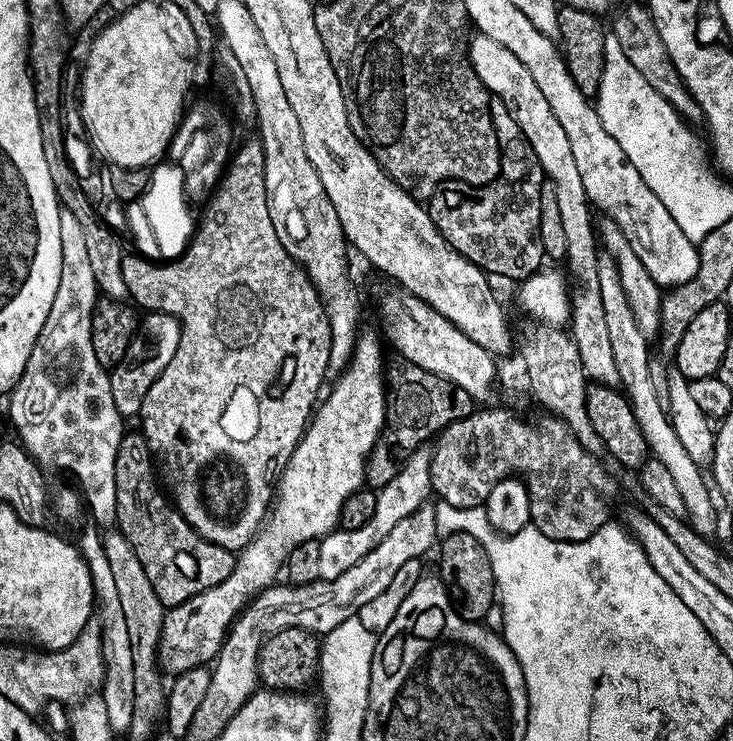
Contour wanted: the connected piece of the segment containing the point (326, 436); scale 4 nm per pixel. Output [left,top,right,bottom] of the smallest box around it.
[158,331,386,674]

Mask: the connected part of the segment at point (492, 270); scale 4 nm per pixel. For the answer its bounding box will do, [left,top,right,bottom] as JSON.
[426,99,546,282]

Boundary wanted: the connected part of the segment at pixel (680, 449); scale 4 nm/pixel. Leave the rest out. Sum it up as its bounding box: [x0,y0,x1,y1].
[598,254,716,538]

